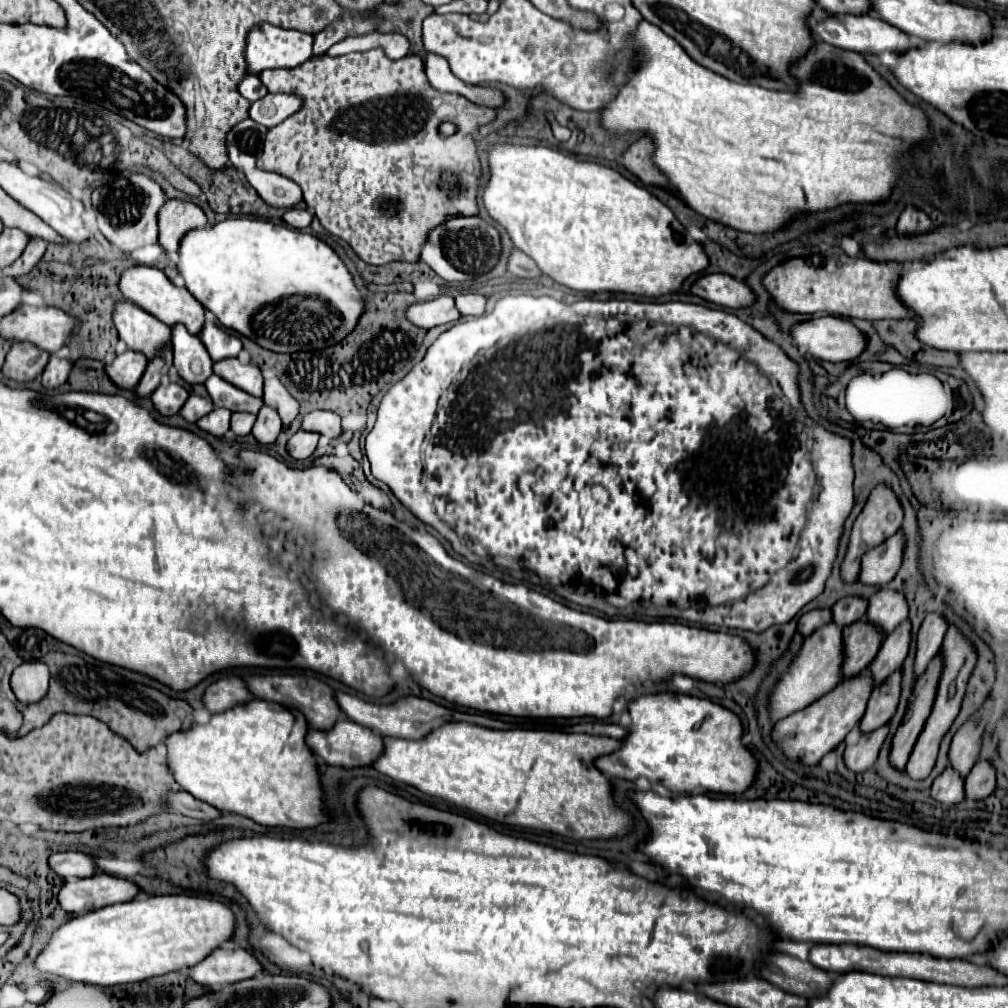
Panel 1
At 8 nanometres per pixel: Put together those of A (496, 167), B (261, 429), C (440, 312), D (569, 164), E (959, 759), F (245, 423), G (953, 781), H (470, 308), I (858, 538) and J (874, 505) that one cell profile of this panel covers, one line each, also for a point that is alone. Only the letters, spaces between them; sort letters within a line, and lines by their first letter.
A D
B
C
E
F
G
H
I J

